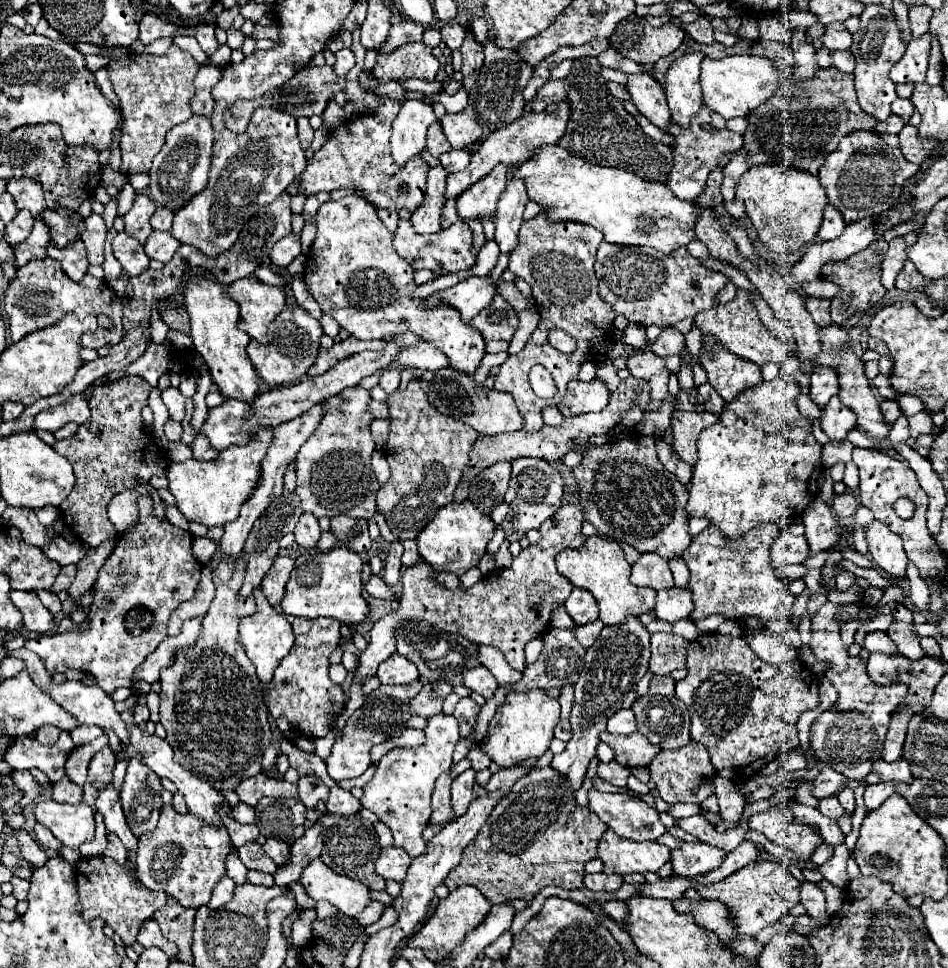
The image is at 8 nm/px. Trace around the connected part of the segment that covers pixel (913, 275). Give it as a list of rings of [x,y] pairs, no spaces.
[[[908,261],[896,277],[896,289],[898,291],[918,291],[924,287],[924,281],[926,279],[916,271],[914,263]]]

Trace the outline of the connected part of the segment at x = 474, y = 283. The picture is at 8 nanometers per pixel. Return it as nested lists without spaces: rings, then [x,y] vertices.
[[[468,277],[450,289],[442,289],[430,295],[430,299],[426,299],[426,309],[444,303],[448,307],[454,307],[464,323],[470,323],[482,311],[482,307],[488,307],[494,295],[496,283],[492,283],[488,277]]]

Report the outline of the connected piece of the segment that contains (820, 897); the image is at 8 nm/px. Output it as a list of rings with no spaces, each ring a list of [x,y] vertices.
[[[804,881],[800,885],[800,903],[806,907],[808,917],[818,921],[820,925],[830,923],[830,915],[826,913],[826,907],[824,907],[824,891],[820,891],[816,883]]]

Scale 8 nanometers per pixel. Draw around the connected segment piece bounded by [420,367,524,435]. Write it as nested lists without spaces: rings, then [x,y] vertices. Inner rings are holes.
[[[438,369],[438,371],[426,371],[420,377],[420,387],[428,393],[436,409],[444,415],[450,415],[454,419],[462,419],[472,429],[476,429],[482,435],[498,435],[498,433],[510,433],[524,429],[524,419],[516,405],[512,403],[512,395],[498,393],[496,389],[478,387],[474,383],[474,377],[460,375],[452,369]]]

